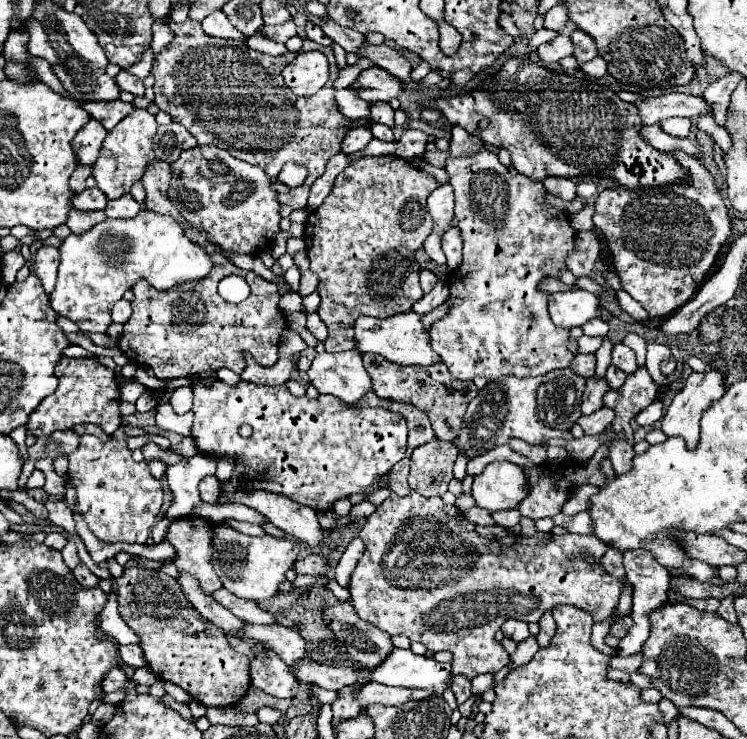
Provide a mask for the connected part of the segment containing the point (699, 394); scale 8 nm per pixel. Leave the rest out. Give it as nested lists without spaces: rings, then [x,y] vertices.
[[[711,366],[711,372],[705,374],[691,374],[685,380],[685,388],[675,394],[671,406],[665,410],[663,418],[661,418],[661,430],[667,436],[681,436],[687,444],[687,448],[695,448],[699,444],[699,420],[703,416],[703,412],[717,402],[721,396],[725,394],[725,386],[723,386],[723,376],[717,372],[715,366]]]

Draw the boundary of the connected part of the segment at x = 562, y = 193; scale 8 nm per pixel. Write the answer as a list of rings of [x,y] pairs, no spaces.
[[[547,176],[543,180],[543,186],[549,194],[561,198],[561,200],[573,200],[575,194],[575,182],[569,178],[557,178],[557,176]]]

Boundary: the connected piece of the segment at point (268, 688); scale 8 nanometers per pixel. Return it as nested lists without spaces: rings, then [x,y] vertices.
[[[273,652],[251,660],[249,678],[253,688],[275,698],[295,698],[299,692],[299,682],[291,676],[289,666],[283,664],[283,660],[279,660]]]

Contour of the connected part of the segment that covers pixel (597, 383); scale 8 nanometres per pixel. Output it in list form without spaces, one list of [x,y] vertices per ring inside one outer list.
[[[595,378],[587,380],[583,400],[581,400],[581,414],[593,414],[595,410],[599,410],[603,406],[601,398],[605,392],[607,392],[605,380],[595,380]]]

